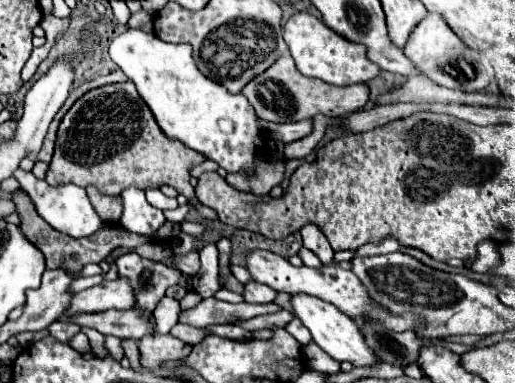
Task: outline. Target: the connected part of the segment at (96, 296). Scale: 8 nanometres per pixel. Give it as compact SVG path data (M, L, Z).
M128 279L102 281L100 285L76 293L66 311L66 317L74 313L94 313L106 309L132 309L134 299L136 297L132 295L132 285Z

